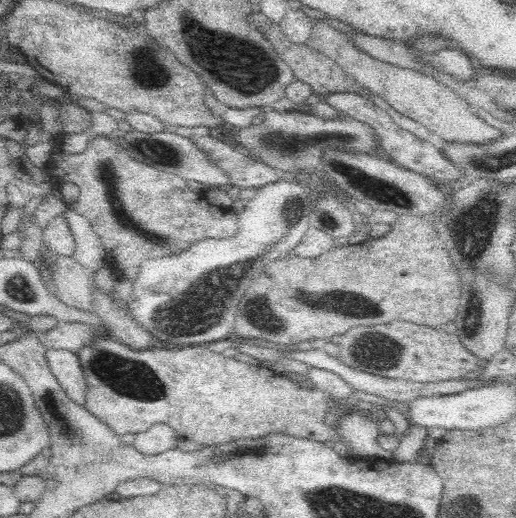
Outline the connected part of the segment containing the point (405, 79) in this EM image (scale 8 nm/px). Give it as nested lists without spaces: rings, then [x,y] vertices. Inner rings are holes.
[[[312,19],[312,35],[308,38],[308,45],[318,49],[320,53],[326,53],[329,58],[332,58],[346,73],[354,76],[354,79],[369,92],[379,95],[386,103],[398,113],[407,116],[409,119],[422,124],[428,131],[434,135],[438,135],[445,142],[457,141],[458,143],[486,143],[486,141],[492,141],[492,139],[498,139],[500,137],[500,130],[488,125],[485,121],[477,116],[476,110],[463,100],[461,96],[454,93],[447,85],[436,81],[432,77],[425,76],[424,74],[417,72],[413,69],[401,68],[384,61],[378,61],[371,55],[364,53],[361,49],[358,49],[351,42],[350,37],[346,33],[340,33],[340,30],[332,28],[326,21],[320,21],[320,19]]]

